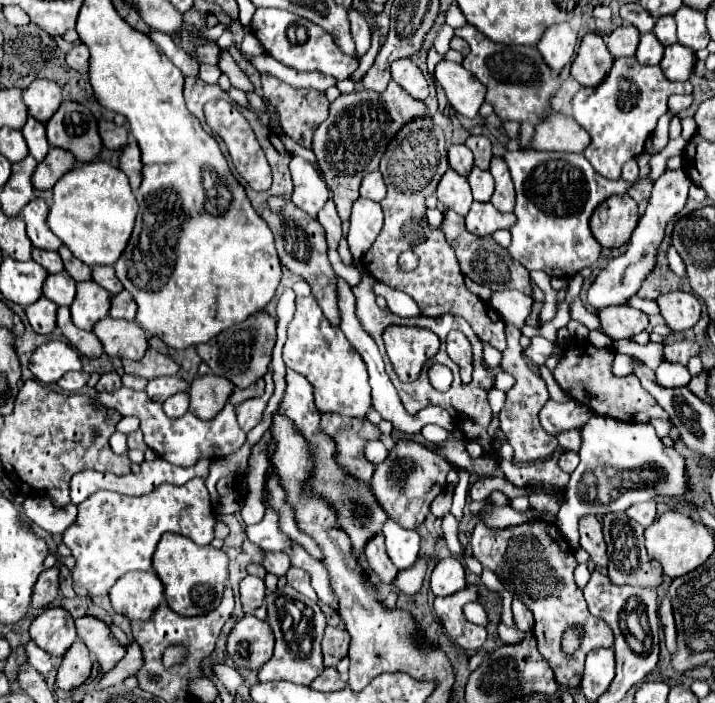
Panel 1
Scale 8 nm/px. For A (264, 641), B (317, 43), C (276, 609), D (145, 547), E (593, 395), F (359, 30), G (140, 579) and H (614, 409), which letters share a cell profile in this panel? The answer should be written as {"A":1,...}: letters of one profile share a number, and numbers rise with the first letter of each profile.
{"A":1,"B":2,"C":3,"D":4,"E":5,"F":6,"G":7,"H":5}

